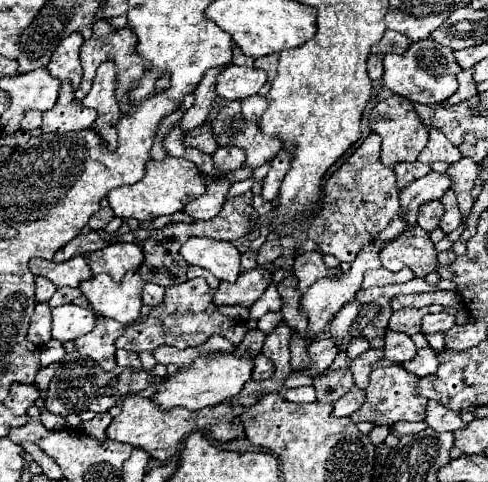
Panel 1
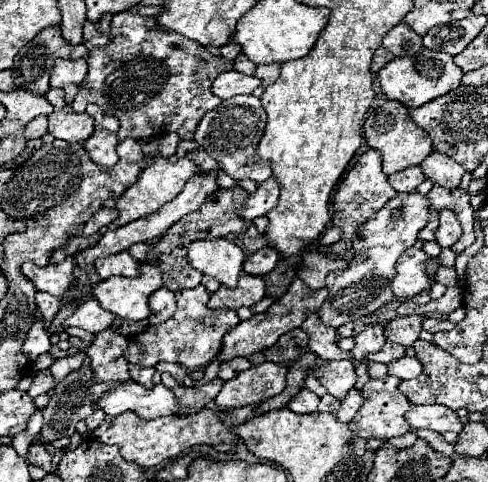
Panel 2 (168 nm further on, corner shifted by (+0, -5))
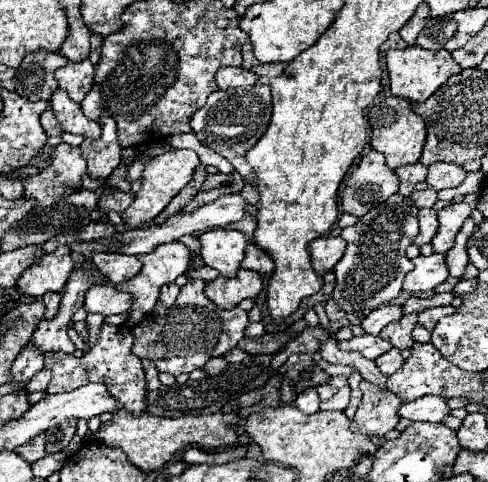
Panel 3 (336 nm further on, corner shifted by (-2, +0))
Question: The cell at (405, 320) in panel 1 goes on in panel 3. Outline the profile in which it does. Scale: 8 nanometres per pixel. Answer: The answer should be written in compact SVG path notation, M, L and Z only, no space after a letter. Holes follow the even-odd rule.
M405 314L401 320L387 324L381 330L381 338L389 340L395 348L403 350L403 348L411 348L413 346L413 338L411 338L411 330L417 324L417 314Z

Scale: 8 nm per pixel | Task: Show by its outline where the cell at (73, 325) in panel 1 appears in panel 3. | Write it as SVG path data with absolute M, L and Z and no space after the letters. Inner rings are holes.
M95 284L93 288L89 288L85 296L85 308L89 312L99 312L103 316L123 314L129 310L129 304L133 304L133 296L109 284L103 284L103 286Z

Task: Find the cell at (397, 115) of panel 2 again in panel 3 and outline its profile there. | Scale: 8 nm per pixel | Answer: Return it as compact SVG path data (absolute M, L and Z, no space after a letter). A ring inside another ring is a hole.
M391 96L391 98L377 102L369 110L369 124L371 124L371 146L385 156L387 166L391 170L405 166L405 164L415 164L419 160L423 144L425 144L427 128L425 128L423 118L413 112L411 102L407 98Z

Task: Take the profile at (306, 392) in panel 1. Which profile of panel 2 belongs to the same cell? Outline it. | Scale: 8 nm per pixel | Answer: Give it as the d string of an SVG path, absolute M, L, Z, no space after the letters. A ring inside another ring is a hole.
M301 389L287 405L287 409L291 409L293 413L313 413L317 411L319 405L319 397L307 389Z

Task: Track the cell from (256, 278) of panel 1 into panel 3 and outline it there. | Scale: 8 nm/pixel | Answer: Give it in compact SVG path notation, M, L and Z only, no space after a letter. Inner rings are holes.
M239 270L235 278L217 276L213 282L207 282L205 296L213 300L219 308L233 308L243 298L255 298L263 288L261 276L253 270Z

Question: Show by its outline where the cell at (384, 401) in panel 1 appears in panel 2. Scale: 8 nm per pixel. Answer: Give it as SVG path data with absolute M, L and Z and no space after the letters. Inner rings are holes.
M381 377L381 379L369 379L365 383L365 387L361 389L361 395L365 399L363 407L357 411L357 415L353 417L353 421L349 423L349 429L353 433L357 433L359 437L363 439L369 439L369 437L377 437L381 441L387 441L391 437L401 437L405 435L411 427L405 419L405 413L409 411L411 403L409 399L399 391L399 379L397 377Z

